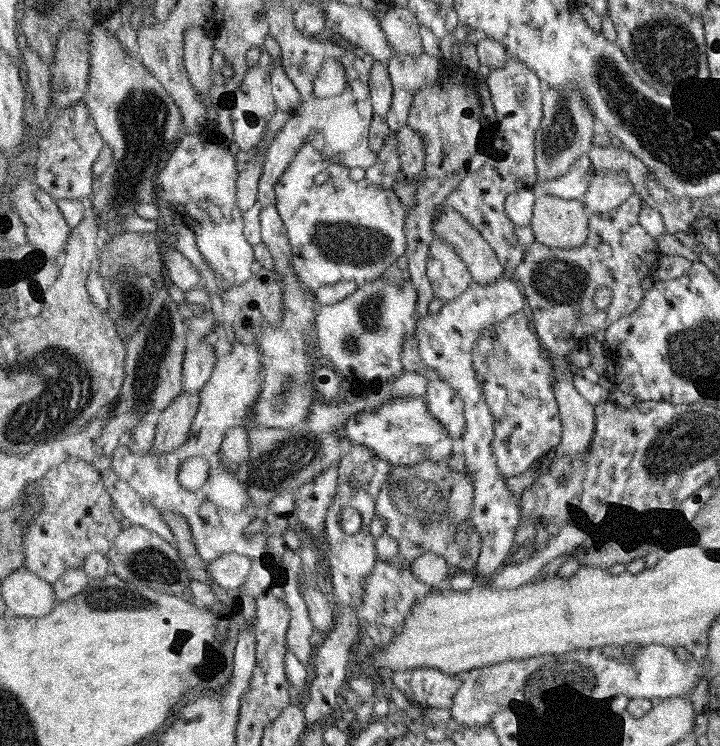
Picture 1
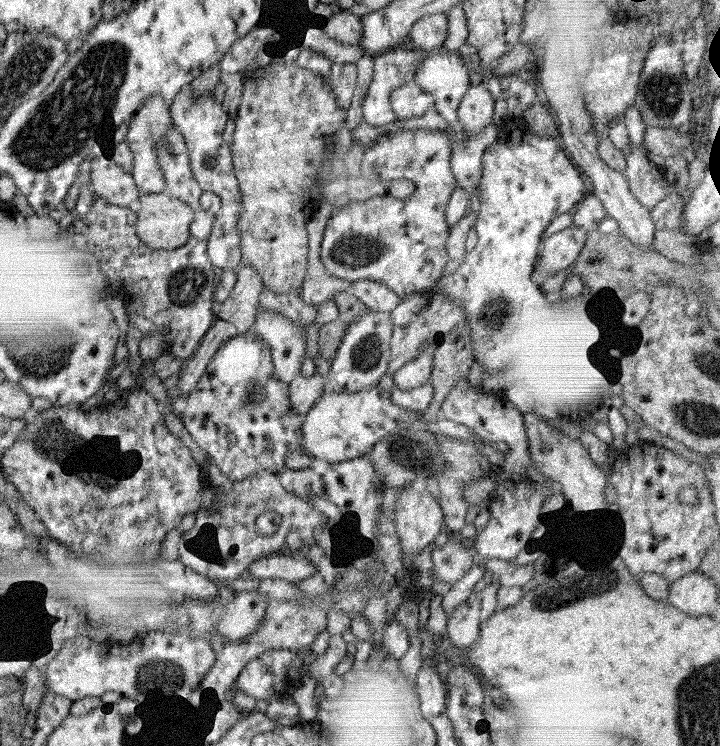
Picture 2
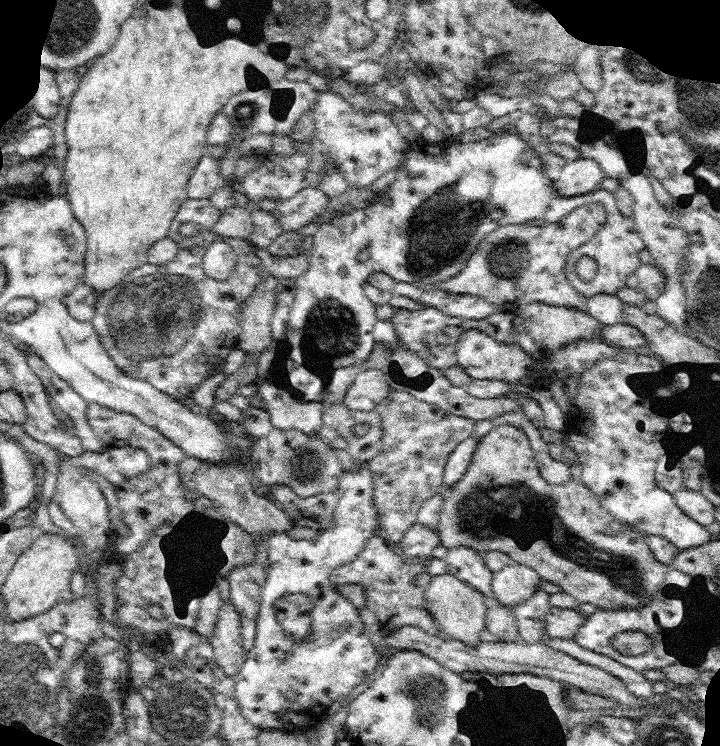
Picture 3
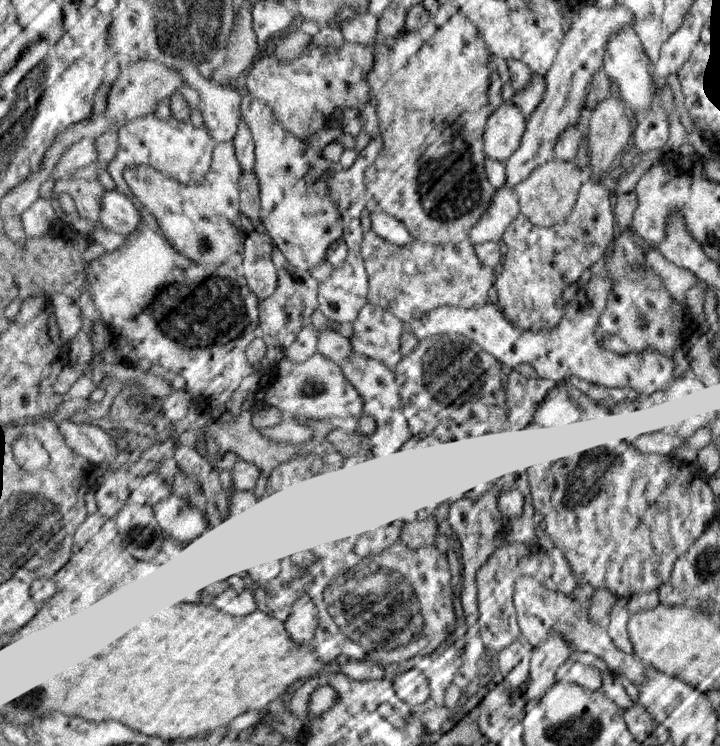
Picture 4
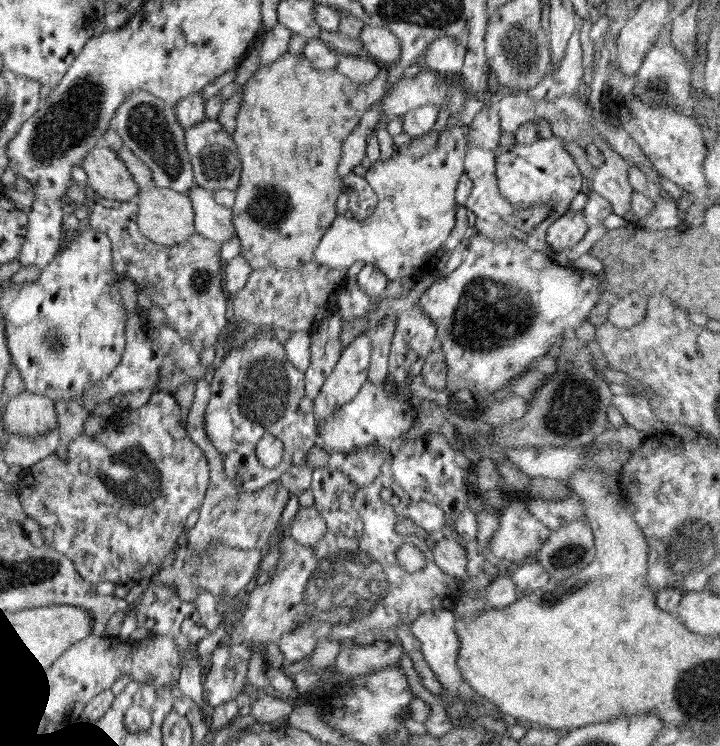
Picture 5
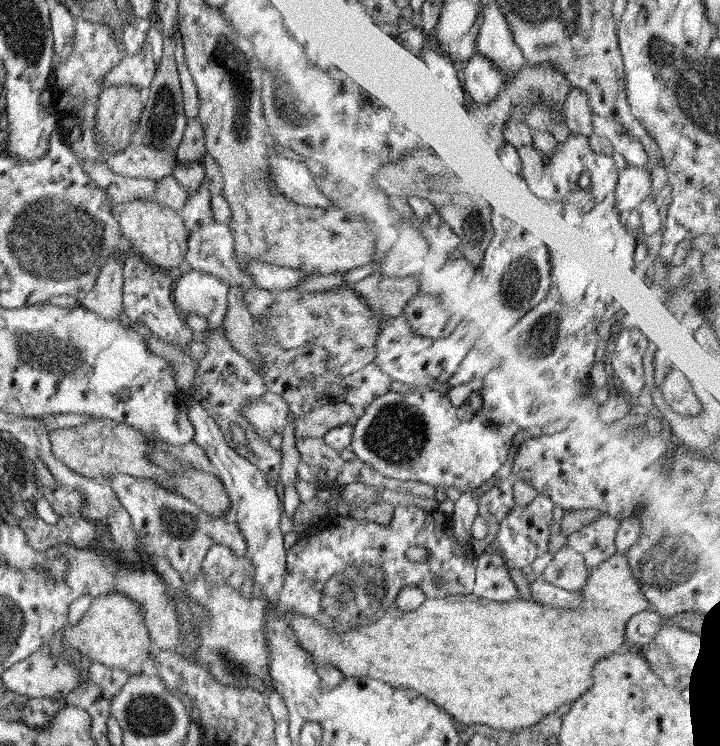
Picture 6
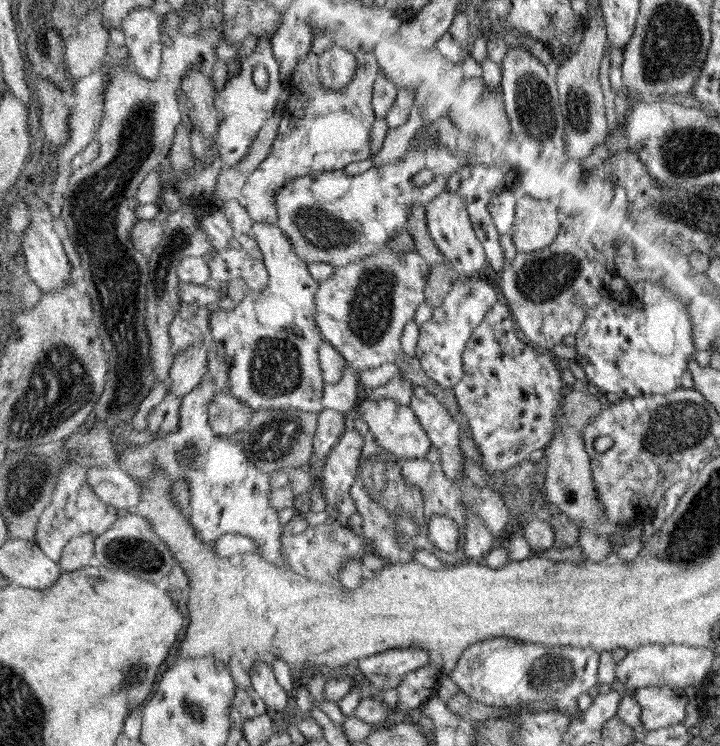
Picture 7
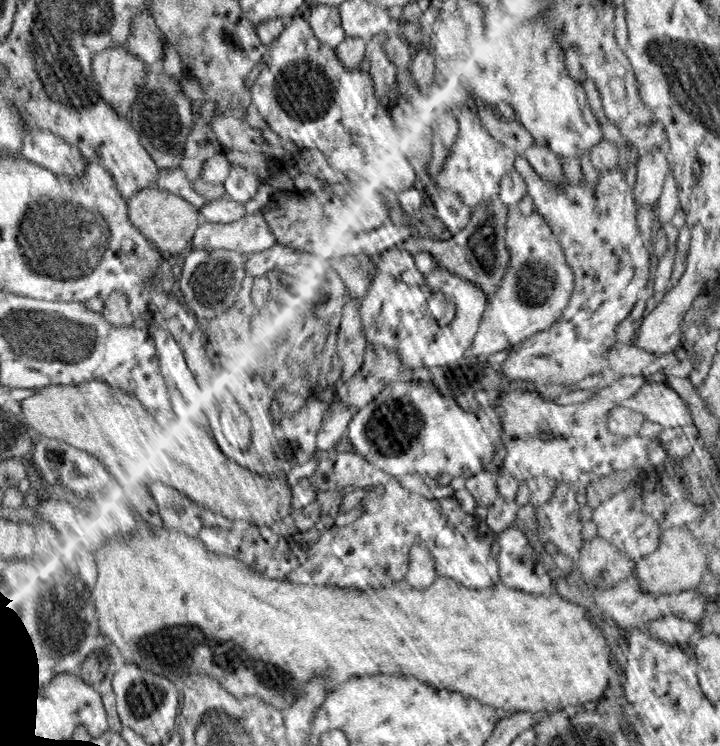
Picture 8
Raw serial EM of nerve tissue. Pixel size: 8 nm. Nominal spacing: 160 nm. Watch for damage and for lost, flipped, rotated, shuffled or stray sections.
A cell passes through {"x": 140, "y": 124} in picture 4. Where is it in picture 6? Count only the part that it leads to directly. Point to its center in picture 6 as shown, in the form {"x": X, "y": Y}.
{"x": 549, "y": 356}

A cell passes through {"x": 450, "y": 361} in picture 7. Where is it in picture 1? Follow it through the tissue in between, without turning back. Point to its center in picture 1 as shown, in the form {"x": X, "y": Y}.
{"x": 443, "y": 339}

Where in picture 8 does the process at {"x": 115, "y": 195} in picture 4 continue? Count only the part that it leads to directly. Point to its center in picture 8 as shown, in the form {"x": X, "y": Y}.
{"x": 651, "y": 171}

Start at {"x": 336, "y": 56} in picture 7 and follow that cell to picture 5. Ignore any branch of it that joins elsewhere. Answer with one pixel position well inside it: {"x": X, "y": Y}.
{"x": 418, "y": 122}

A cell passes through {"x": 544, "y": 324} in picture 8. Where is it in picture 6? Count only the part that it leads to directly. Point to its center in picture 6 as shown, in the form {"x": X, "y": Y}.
{"x": 516, "y": 274}

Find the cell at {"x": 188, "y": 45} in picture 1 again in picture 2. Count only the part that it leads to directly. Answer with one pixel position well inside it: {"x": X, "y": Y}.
{"x": 537, "y": 20}

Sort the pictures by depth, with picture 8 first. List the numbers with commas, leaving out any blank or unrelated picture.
8, 6, 3, 4, 5, 2, 1, 7

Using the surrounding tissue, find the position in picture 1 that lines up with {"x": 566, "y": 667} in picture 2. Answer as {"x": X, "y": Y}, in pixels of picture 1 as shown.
{"x": 152, "y": 670}

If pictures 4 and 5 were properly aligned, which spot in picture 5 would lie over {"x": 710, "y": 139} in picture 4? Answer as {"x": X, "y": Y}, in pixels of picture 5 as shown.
{"x": 1, "y": 166}

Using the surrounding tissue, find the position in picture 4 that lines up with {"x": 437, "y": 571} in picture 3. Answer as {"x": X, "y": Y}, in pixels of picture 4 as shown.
{"x": 516, "y": 218}

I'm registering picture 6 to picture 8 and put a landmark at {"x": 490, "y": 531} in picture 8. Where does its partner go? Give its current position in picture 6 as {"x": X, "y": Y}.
{"x": 474, "y": 550}

